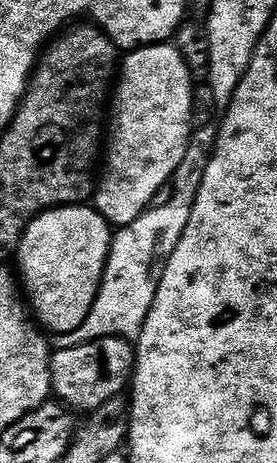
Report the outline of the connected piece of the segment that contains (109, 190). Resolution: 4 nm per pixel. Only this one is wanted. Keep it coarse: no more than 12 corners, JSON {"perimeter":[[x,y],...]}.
{"perimeter":[[177,45],[121,59],[92,205],[30,221],[16,251],[51,335],[88,320],[112,229],[186,159],[196,79]]}

